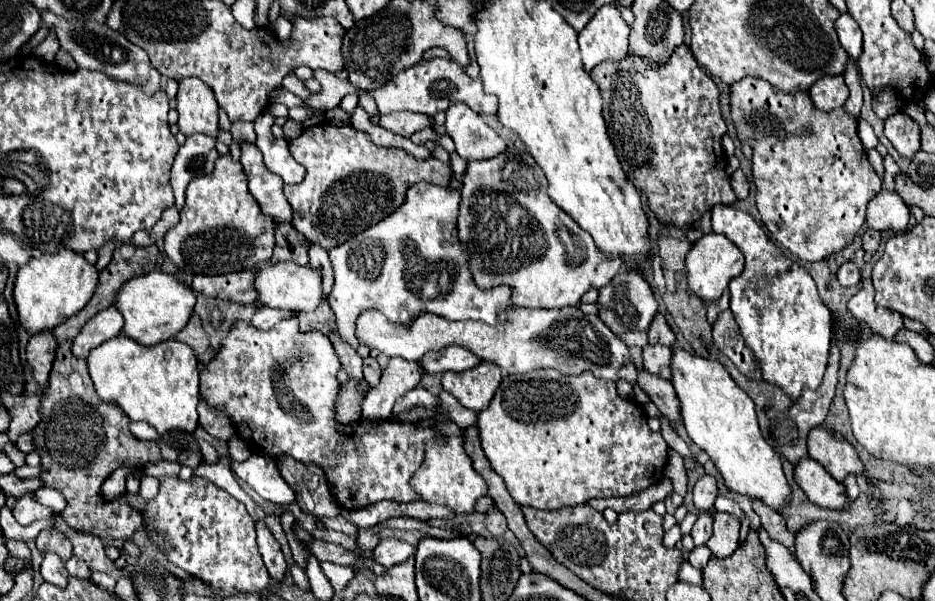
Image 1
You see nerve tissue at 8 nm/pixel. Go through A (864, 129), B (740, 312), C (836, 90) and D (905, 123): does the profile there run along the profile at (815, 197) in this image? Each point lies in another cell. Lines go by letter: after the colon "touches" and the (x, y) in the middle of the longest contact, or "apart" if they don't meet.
A: touches (859, 137)
B: touches (773, 239)
C: touches (821, 109)
D: apart

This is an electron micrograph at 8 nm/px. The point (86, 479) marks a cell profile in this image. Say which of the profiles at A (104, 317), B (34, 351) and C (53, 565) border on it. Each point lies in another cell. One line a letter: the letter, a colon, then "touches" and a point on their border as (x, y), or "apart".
A: touches (73, 354)
B: touches (51, 365)
C: apart

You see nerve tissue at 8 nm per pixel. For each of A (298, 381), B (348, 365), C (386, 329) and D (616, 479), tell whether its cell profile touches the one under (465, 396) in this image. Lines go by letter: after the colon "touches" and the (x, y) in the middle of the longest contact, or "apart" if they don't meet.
A: apart
B: apart
C: touches (495, 364)
D: touches (493, 395)

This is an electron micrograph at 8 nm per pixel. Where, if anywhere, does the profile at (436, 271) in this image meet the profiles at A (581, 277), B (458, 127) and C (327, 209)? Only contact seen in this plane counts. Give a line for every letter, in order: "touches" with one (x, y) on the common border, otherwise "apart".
A: touches (470, 256)
B: apart
C: touches (391, 213)

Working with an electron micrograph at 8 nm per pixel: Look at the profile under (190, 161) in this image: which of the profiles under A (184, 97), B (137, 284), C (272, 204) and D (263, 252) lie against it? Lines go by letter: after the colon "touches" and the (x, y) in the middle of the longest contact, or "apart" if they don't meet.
A: touches (202, 134)
B: apart
C: apart
D: touches (192, 181)

